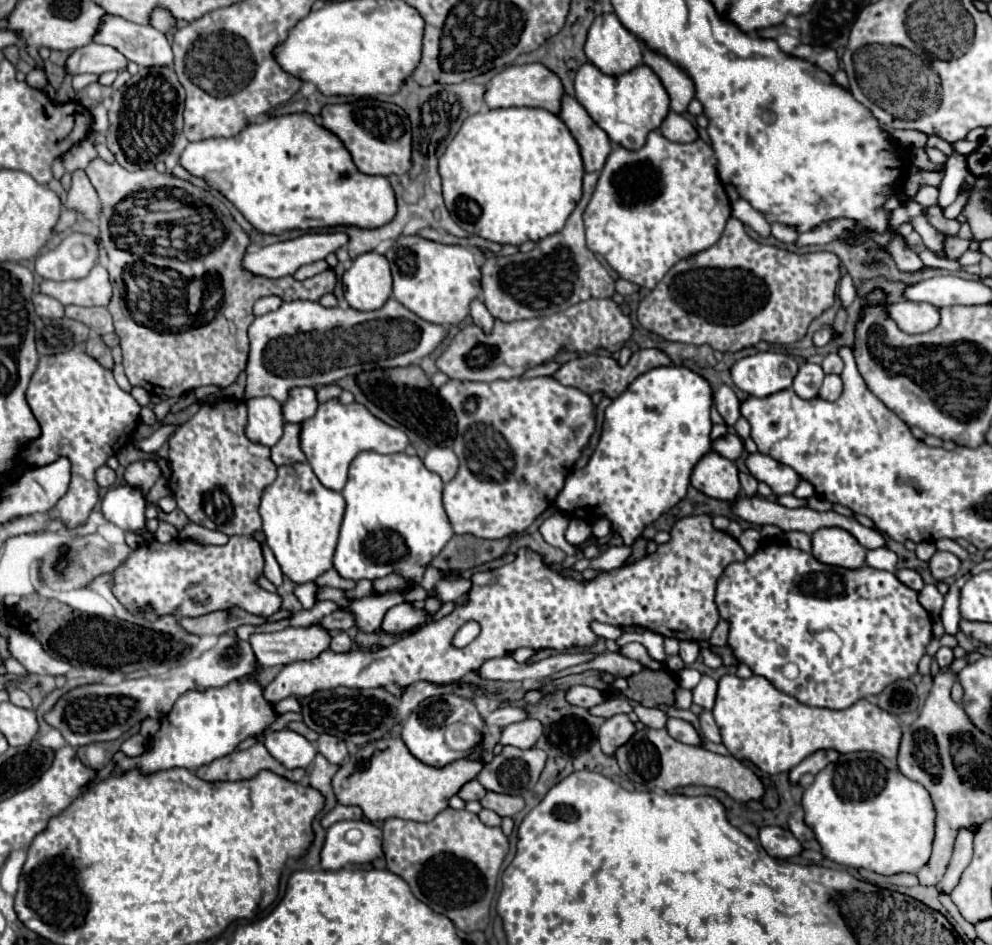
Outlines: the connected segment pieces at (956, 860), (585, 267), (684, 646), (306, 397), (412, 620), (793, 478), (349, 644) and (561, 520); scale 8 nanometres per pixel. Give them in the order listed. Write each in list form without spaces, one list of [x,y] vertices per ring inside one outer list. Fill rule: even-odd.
[[[961,829],[961,831],[957,833],[957,843],[955,843],[955,847],[953,847],[953,857],[951,857],[951,861],[949,861],[947,873],[945,873],[945,877],[941,879],[941,883],[937,885],[937,889],[945,891],[945,893],[951,893],[951,889],[957,885],[963,869],[969,865],[971,855],[973,855],[973,831]]]
[[[585,173],[583,177],[583,197],[577,203],[575,211],[567,219],[565,227],[555,235],[539,241],[537,247],[525,255],[493,255],[483,257],[481,265],[481,287],[483,287],[483,303],[487,311],[501,319],[503,323],[521,321],[539,317],[541,313],[557,313],[565,311],[577,301],[585,301],[591,297],[611,297],[615,293],[615,285],[607,269],[597,261],[593,251],[585,245],[585,229],[583,229],[583,211],[595,191],[599,173]]]
[[[681,641],[681,651],[679,657],[685,661],[685,665],[693,665],[695,659],[699,657],[699,643],[697,641]]]
[[[295,387],[289,391],[289,399],[283,405],[283,417],[289,423],[303,423],[317,413],[317,397],[311,387]]]
[[[403,601],[395,607],[391,607],[385,617],[383,617],[383,623],[381,623],[381,631],[385,633],[401,633],[401,631],[409,631],[409,629],[415,629],[415,627],[421,627],[429,621],[435,621],[435,619],[441,619],[445,615],[449,615],[457,605],[455,603],[443,603],[441,609],[433,615],[429,615],[425,609],[417,609],[413,607],[411,603]]]
[[[751,453],[745,461],[749,473],[757,479],[757,481],[763,481],[767,483],[775,495],[785,495],[785,493],[793,493],[795,485],[799,483],[799,477],[797,473],[783,465],[783,463],[777,463],[775,459],[771,459],[769,455],[763,455],[763,453]]]
[[[339,633],[331,641],[331,651],[335,653],[351,653],[353,651],[353,641],[347,633]]]
[[[553,515],[553,517],[549,517],[549,519],[545,519],[545,521],[541,523],[539,533],[543,535],[543,539],[545,539],[549,545],[563,549],[567,555],[575,555],[577,549],[575,549],[573,545],[569,545],[569,543],[565,541],[565,537],[563,537],[567,525],[569,525],[569,517],[567,517],[567,515]]]

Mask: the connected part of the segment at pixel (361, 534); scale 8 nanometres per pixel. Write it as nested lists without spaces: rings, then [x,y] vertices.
[[[373,451],[359,453],[349,467],[349,481],[341,491],[347,509],[343,525],[339,531],[339,543],[335,549],[333,567],[343,579],[381,579],[389,573],[401,575],[407,585],[419,585],[427,565],[441,553],[445,543],[453,537],[453,527],[441,503],[443,481],[437,473],[425,469],[419,457],[409,457],[405,453],[379,455]]]

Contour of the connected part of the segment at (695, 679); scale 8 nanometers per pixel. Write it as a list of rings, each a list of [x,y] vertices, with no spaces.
[[[691,667],[683,669],[683,671],[677,675],[679,685],[685,687],[685,689],[693,689],[693,687],[699,683],[699,679],[701,679],[701,673],[699,673],[697,669],[691,669]]]

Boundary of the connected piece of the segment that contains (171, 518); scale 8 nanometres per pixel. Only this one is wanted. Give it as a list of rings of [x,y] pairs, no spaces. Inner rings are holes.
[[[159,511],[159,517],[161,519],[165,519],[165,521],[169,521],[171,525],[175,525],[179,531],[185,527],[185,525],[189,525],[189,519],[187,519],[187,515],[183,513],[183,511],[175,511],[175,513],[169,513],[169,515],[163,515],[161,511]]]

